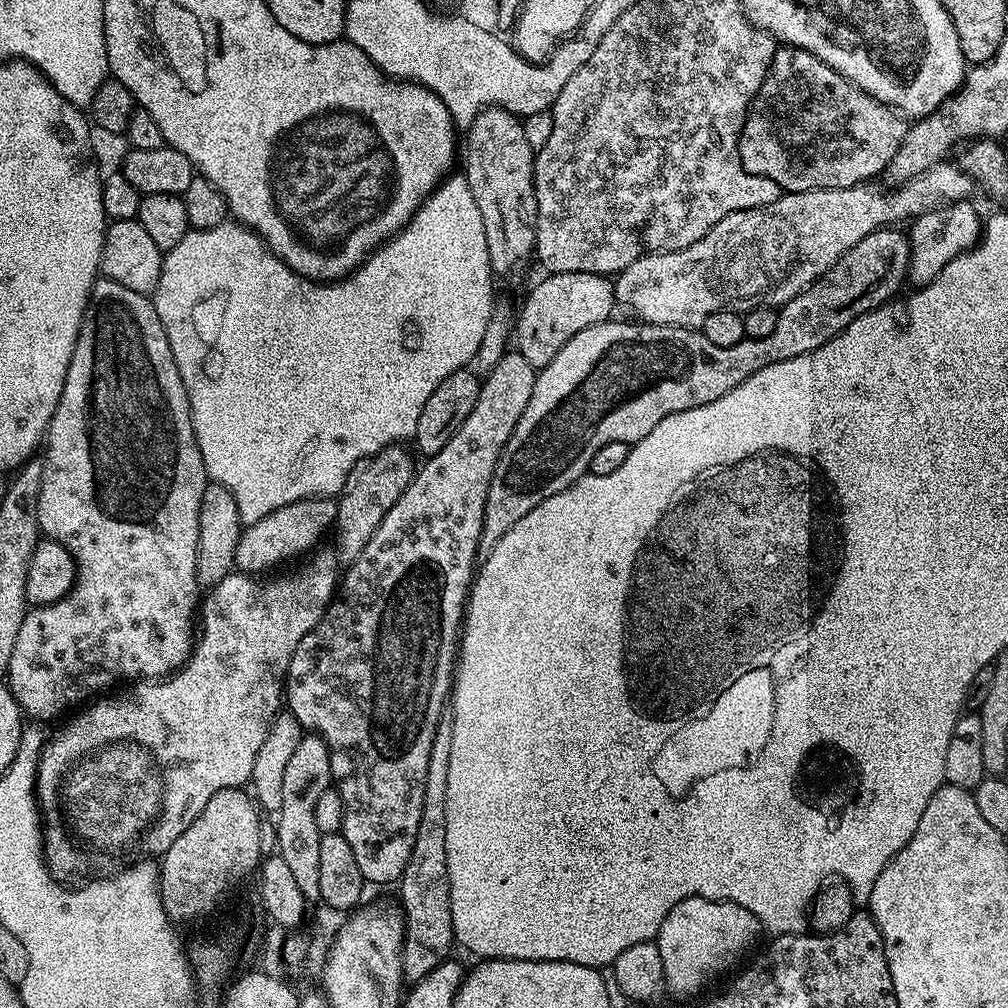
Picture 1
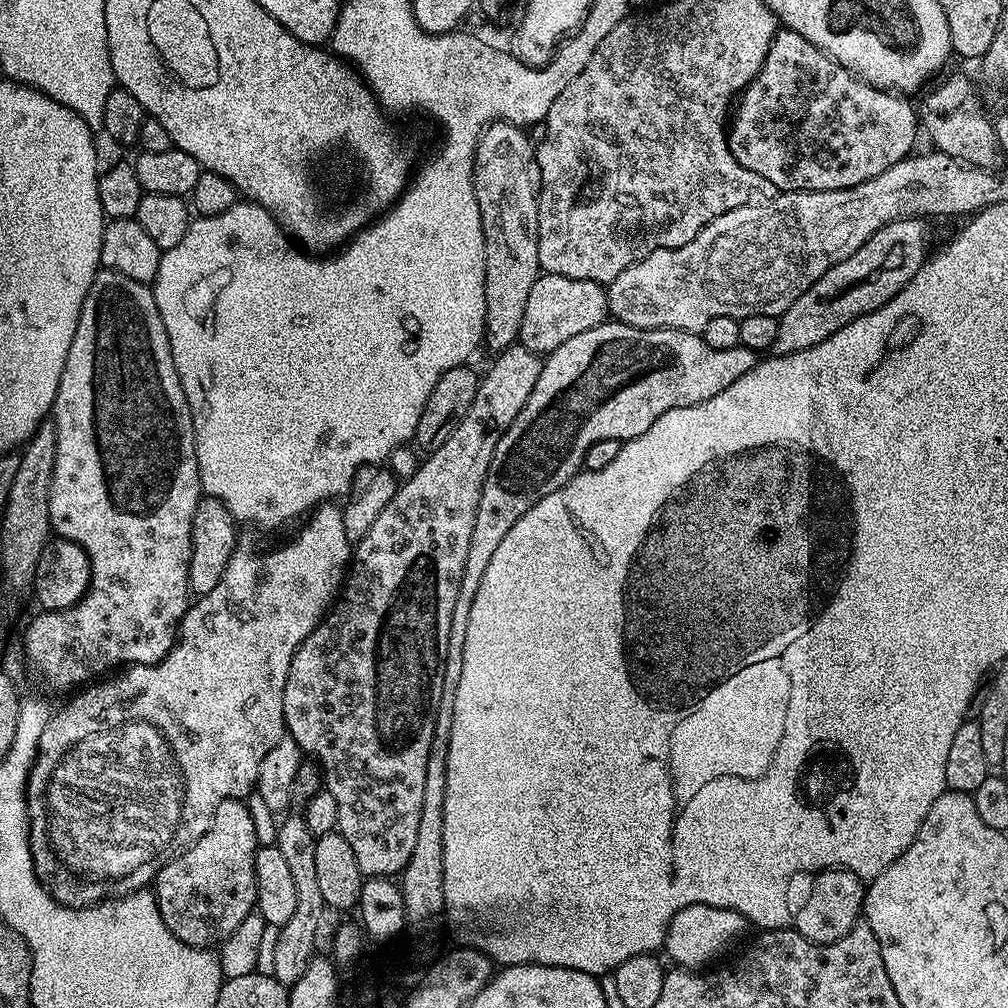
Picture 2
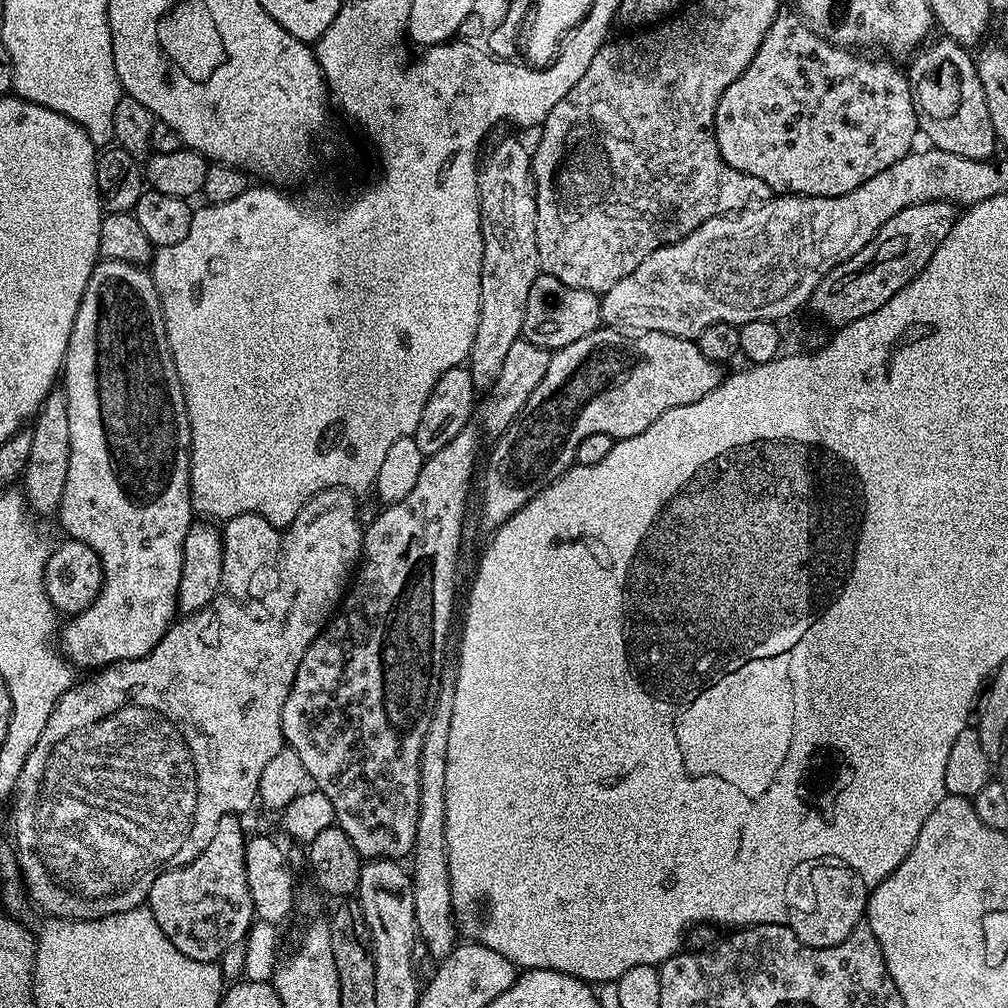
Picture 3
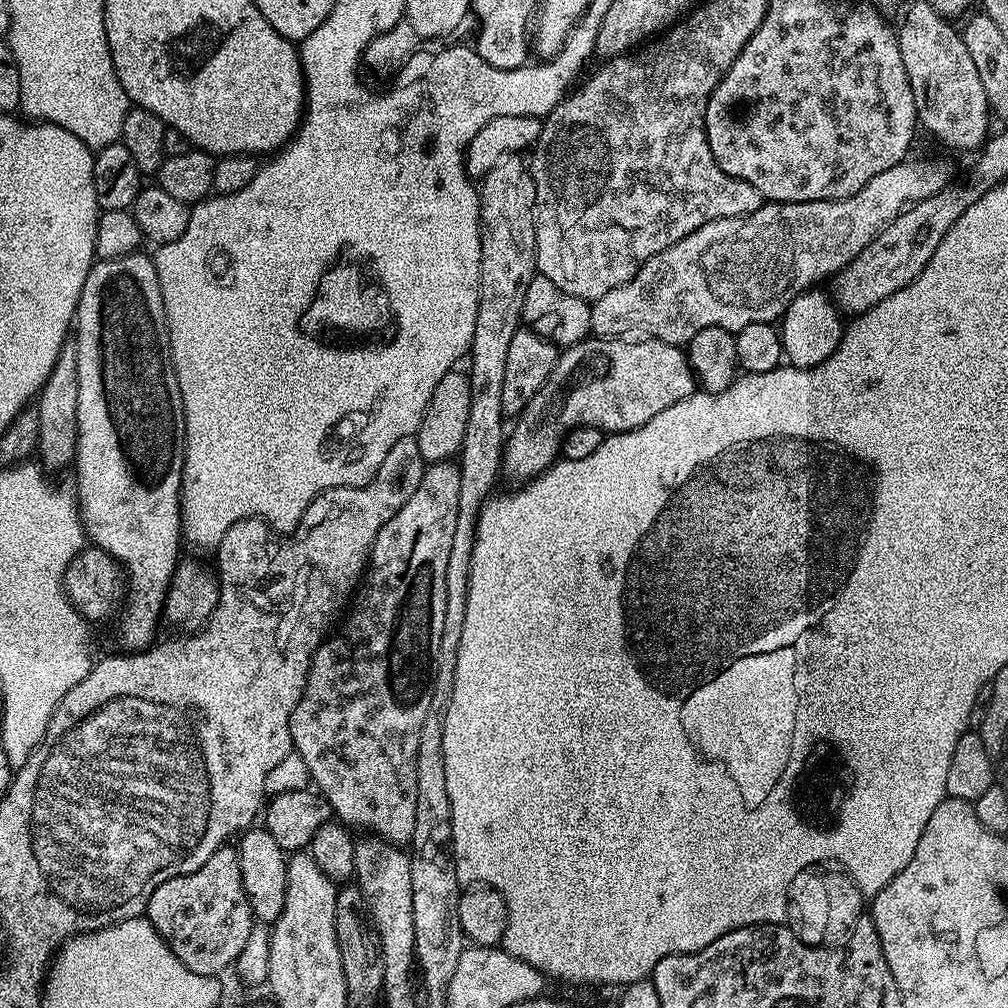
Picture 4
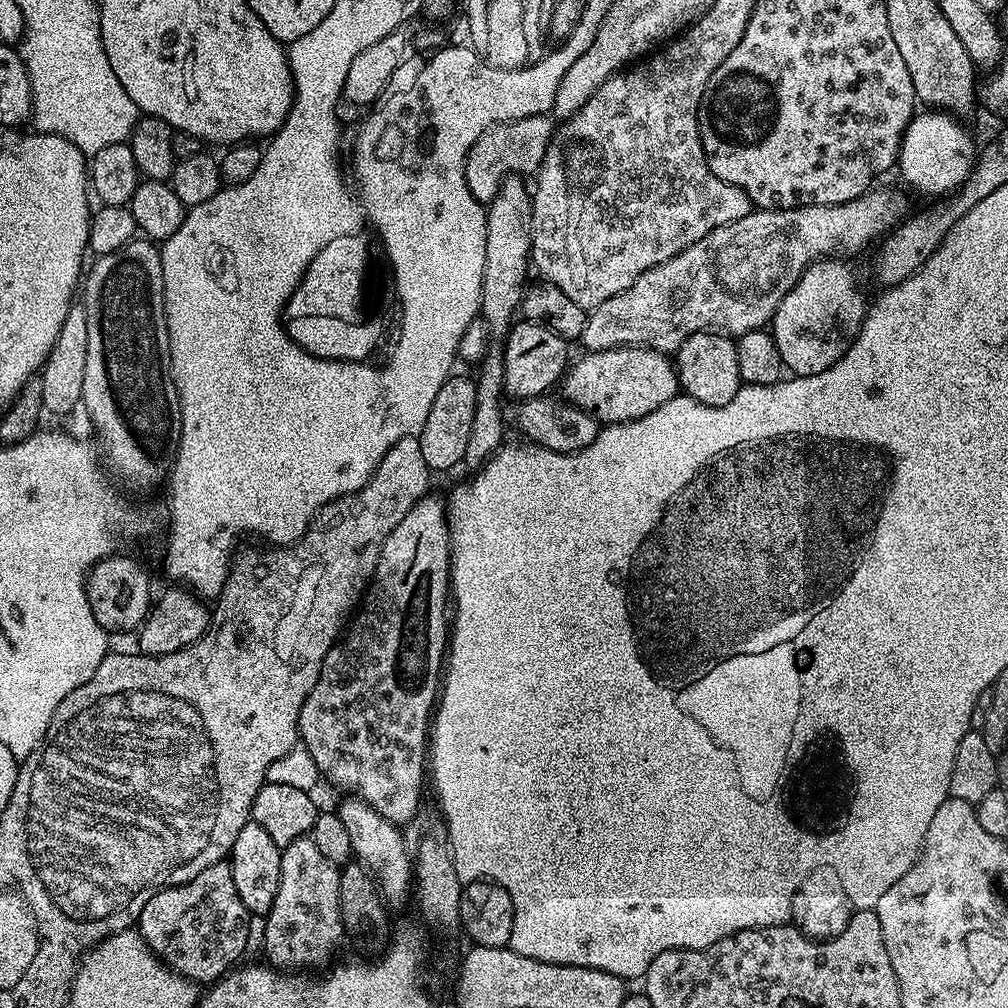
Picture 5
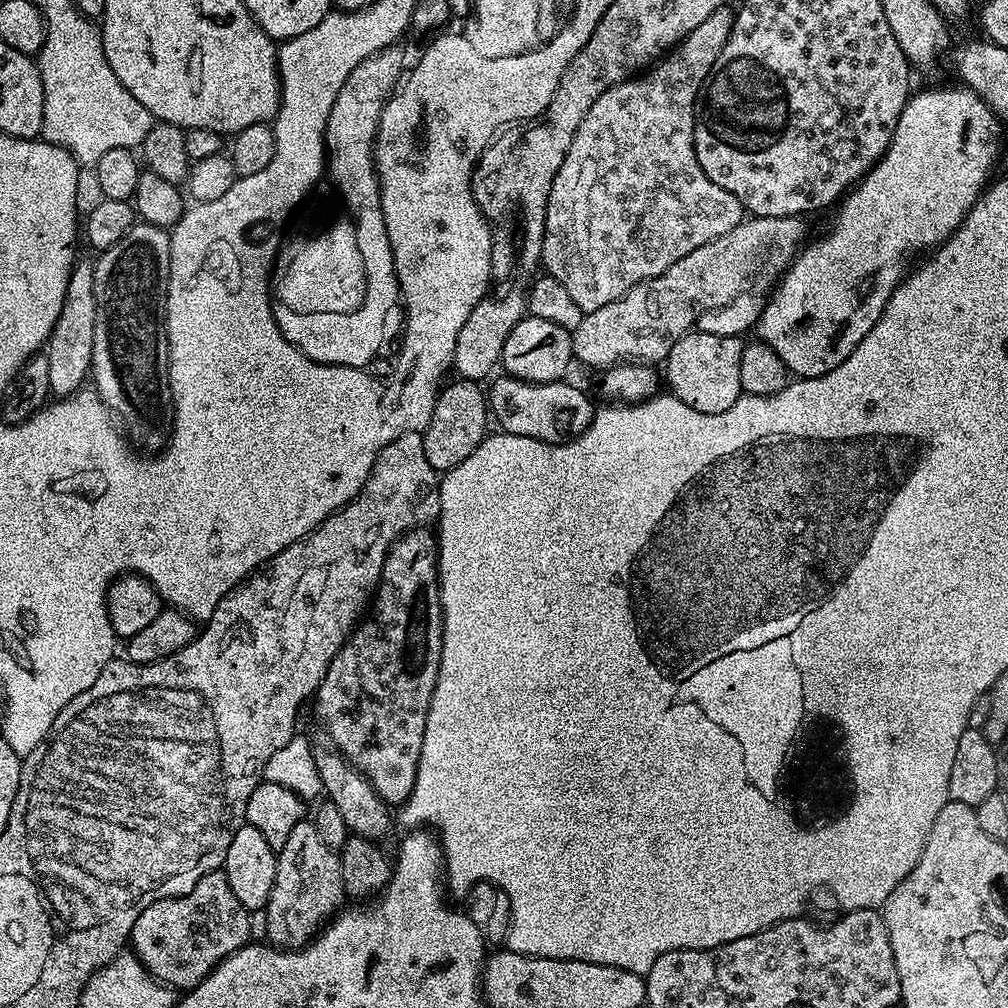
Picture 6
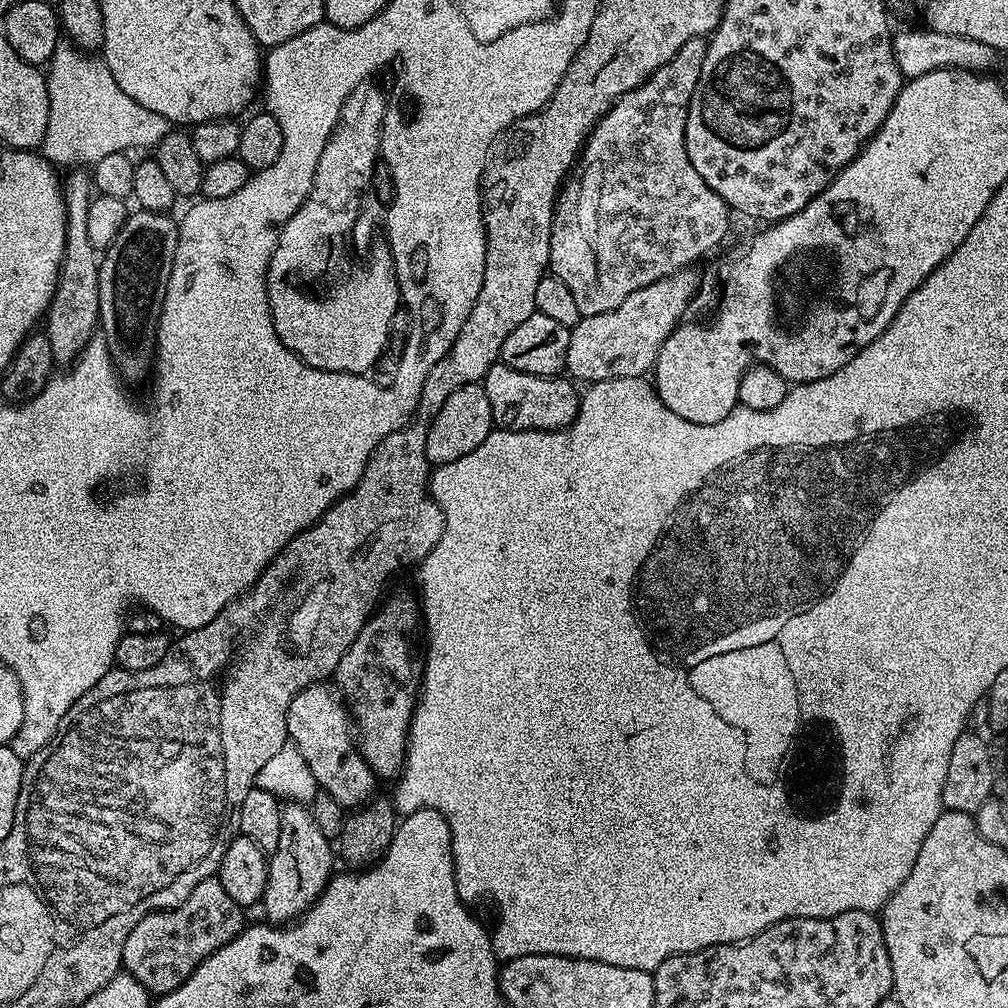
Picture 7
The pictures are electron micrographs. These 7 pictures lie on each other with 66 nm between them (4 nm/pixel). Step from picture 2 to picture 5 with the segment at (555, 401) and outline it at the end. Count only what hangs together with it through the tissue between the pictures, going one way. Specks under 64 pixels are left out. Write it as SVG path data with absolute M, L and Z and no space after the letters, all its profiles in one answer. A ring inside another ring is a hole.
M643 346L585 351L581 360L573 359L562 377L563 399L584 412L593 413L605 425L637 420L670 402L678 395L673 361L663 352Z

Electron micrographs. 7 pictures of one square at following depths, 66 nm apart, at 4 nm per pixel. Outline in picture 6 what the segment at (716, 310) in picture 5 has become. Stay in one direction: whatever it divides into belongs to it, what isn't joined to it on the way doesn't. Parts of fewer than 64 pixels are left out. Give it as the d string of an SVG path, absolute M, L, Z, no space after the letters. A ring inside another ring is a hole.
M752 216L746 218L738 226L734 226L734 230L730 230L730 234L722 234L722 238L714 238L714 242L706 242L706 246L698 246L698 250L690 250L690 254L686 254L686 258L678 258L678 262L674 262L662 274L658 274L652 280L644 280L638 286L634 286L625 296L618 298L614 302L606 302L606 306L600 307L593 312L585 312L582 322L576 328L571 329L572 333L572 355L577 361L580 360L588 368L600 368L599 370L607 370L614 364L624 362L663 362L667 360L670 350L674 346L674 342L678 342L678 338L682 338L687 332L693 331L693 324L702 312L710 312L712 310L718 312L720 310L726 312L726 320L721 328L729 335L743 335L744 331L751 331L767 304L770 293L776 287L781 276L788 271L791 263L796 258L797 252L800 251L805 243L804 236L805 221L798 216L783 216L782 218L766 218L765 216Z

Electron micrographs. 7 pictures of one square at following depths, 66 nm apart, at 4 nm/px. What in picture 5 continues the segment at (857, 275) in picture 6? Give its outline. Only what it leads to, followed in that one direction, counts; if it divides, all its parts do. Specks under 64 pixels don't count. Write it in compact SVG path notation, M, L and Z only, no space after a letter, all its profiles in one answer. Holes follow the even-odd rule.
M924 110L924 113L922 112L913 115L908 129L904 132L900 143L898 172L900 168L901 178L910 187L936 196L932 198L940 198L945 194L955 192L960 185L968 181L968 175L976 165L978 144L972 141L971 134L960 125L963 123L949 113L943 110ZM825 258L814 260L812 265L802 274L802 278L781 300L770 321L770 333L780 348L783 367L797 376L822 374L822 370L830 370L842 354L854 342L864 317L868 315L869 297L860 293L860 284L856 281L856 272L844 258Z

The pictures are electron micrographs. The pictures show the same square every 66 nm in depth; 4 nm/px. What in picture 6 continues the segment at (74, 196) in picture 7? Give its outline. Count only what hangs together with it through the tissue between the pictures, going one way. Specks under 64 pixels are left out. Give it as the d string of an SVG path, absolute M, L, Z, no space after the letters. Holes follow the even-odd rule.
M73 263L72 273L66 286L66 298L62 302L62 312L47 344L42 349L46 358L50 377L50 393L53 397L72 396L85 387L92 370L94 354L94 322L96 303L94 302L94 267L91 263Z

